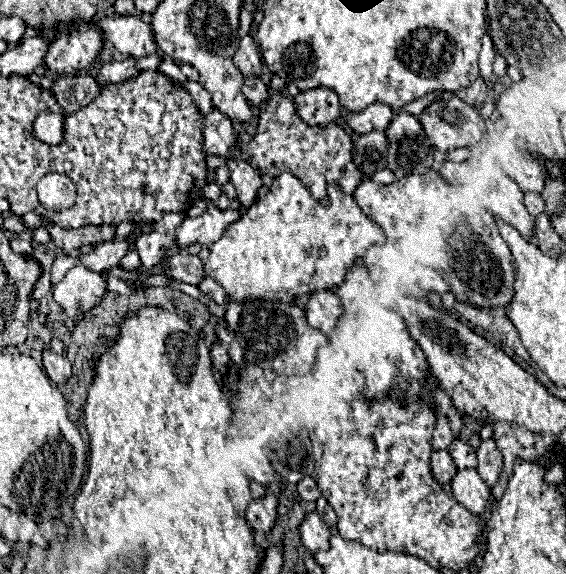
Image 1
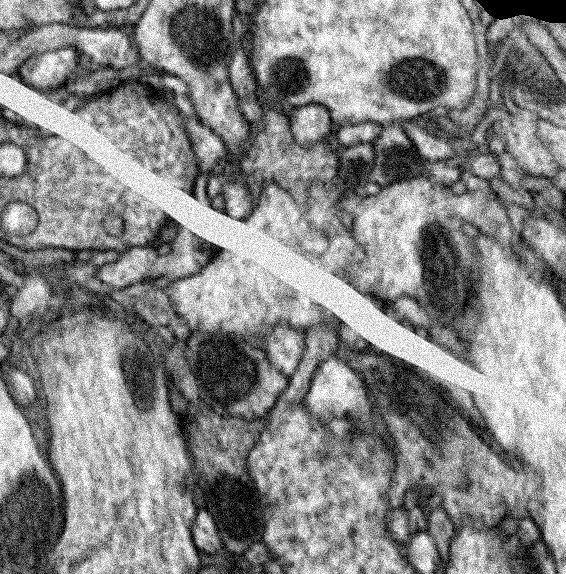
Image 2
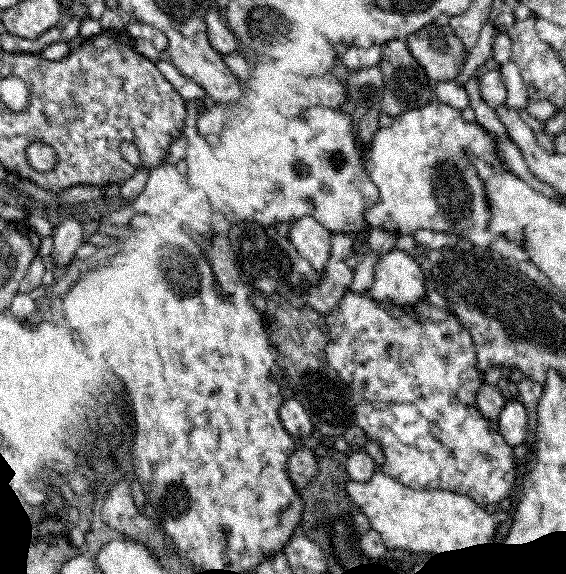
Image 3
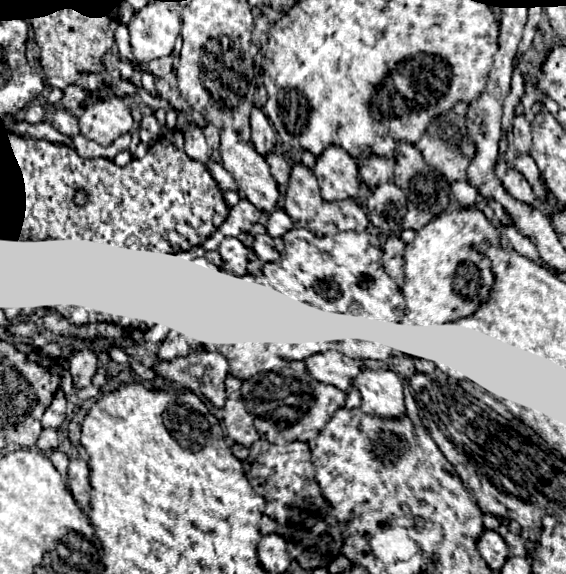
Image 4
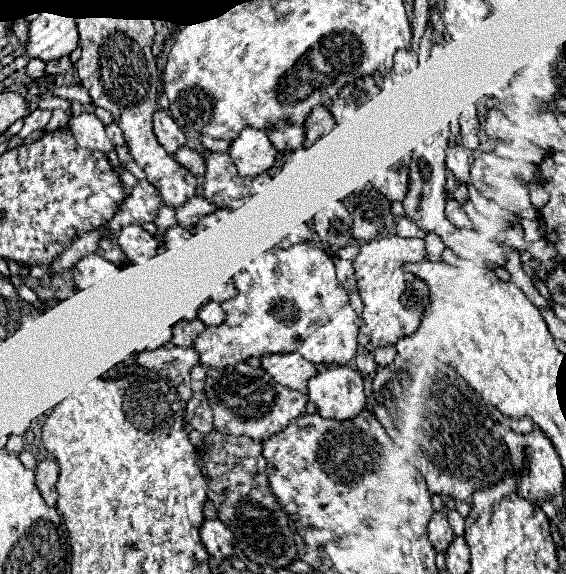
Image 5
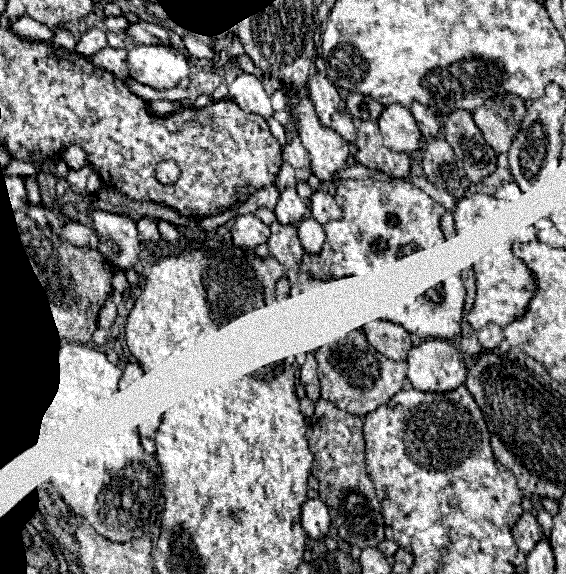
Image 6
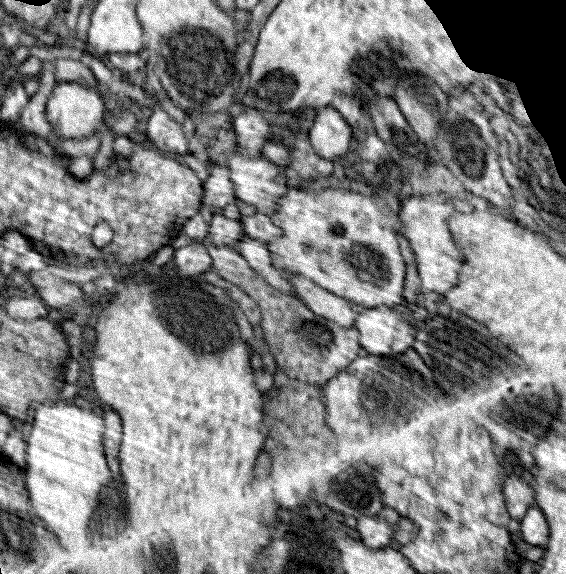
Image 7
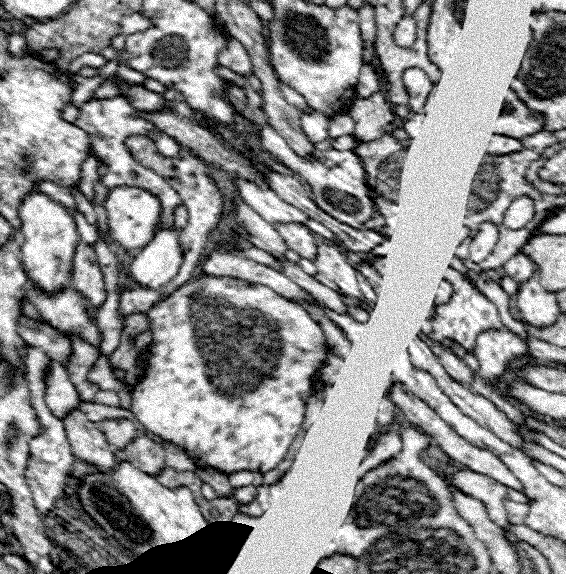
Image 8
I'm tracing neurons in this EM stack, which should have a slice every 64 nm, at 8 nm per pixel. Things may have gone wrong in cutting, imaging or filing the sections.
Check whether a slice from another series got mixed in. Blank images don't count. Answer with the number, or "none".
8

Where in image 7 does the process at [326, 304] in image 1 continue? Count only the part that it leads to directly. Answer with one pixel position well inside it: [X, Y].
[321, 303]

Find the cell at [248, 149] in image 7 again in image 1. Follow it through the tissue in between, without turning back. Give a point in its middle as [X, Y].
[248, 60]

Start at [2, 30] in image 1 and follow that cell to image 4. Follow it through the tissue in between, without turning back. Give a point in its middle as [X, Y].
[72, 97]

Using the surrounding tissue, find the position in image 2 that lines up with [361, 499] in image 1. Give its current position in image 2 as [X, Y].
[312, 557]

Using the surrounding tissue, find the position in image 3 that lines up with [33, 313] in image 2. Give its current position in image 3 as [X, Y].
[69, 266]

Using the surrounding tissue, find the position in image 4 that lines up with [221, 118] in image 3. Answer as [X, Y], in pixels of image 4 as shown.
[253, 218]

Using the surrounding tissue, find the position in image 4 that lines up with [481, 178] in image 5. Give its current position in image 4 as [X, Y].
[542, 143]

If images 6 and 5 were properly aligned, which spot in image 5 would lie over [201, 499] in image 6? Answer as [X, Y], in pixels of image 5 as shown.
[104, 539]

